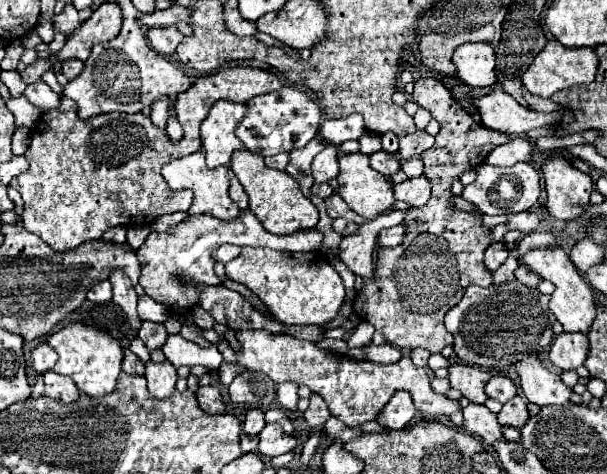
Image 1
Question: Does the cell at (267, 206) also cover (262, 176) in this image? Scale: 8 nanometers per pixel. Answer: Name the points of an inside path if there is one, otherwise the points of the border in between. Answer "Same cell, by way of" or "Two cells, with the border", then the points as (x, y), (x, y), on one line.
Same cell, by way of (267, 194)

